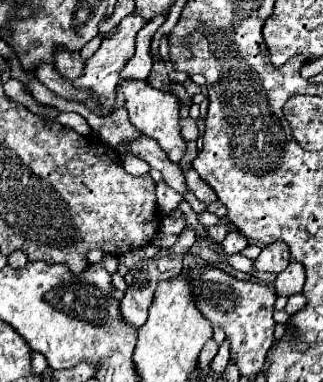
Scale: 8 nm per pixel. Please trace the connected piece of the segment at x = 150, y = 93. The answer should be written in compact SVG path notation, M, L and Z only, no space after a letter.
M124 81L122 83L122 93L126 97L126 109L128 109L128 117L130 123L146 137L156 139L158 145L162 147L162 151L168 155L168 159L172 163L180 163L184 151L186 151L186 141L180 135L180 107L176 107L178 99L172 93L164 93L164 91L156 91L152 87L148 87L146 81Z

